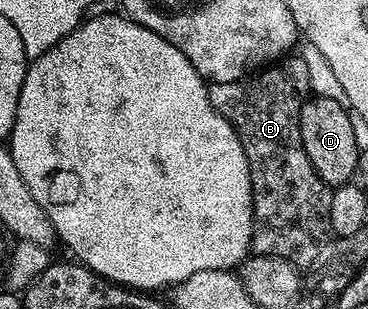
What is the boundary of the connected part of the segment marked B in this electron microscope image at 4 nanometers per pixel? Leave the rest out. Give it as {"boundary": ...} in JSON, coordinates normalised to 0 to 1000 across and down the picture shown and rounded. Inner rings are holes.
{"boundary":[[[815,181],[766,184],[647,265],[584,265],[568,278],[568,320],[649,440],[666,482],[688,612],[688,822],[774,835],[810,867],[848,864],[867,816],[899,780],[899,647],[905,615],[856,557],[818,450],[818,353],[840,327],[845,288],[834,207]]]}

